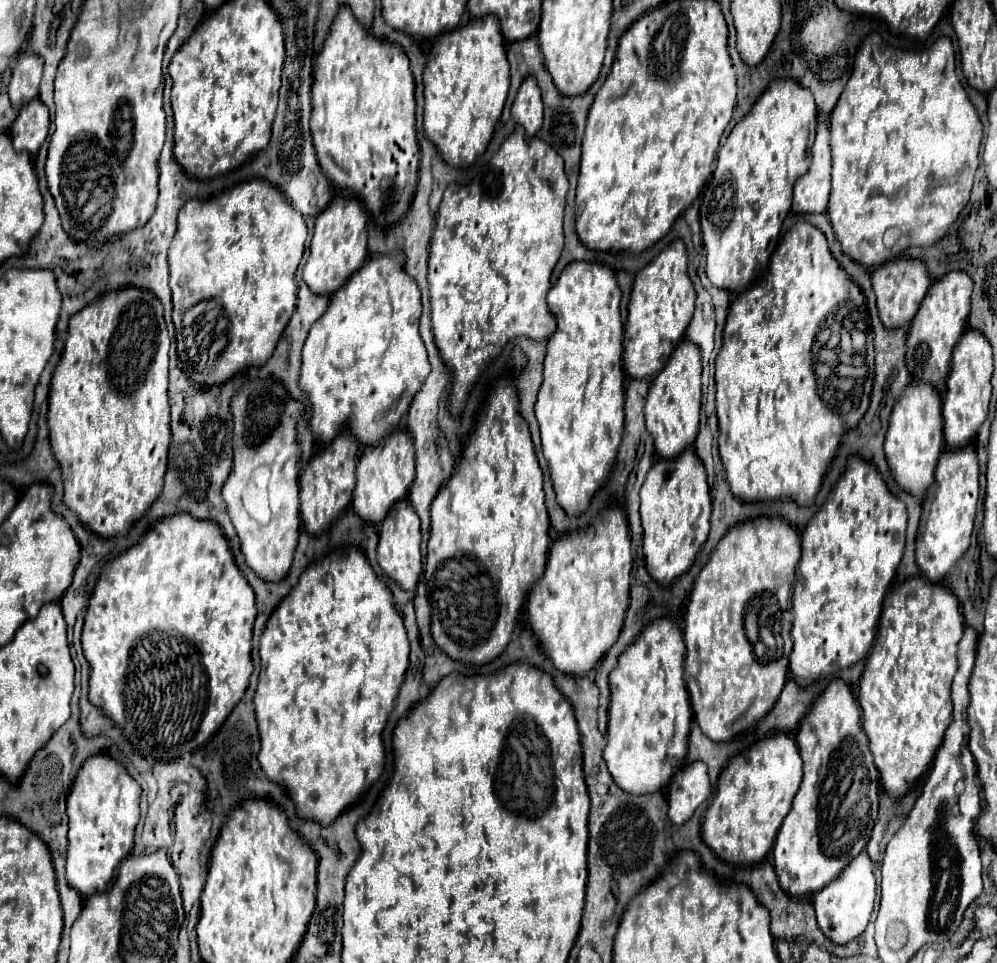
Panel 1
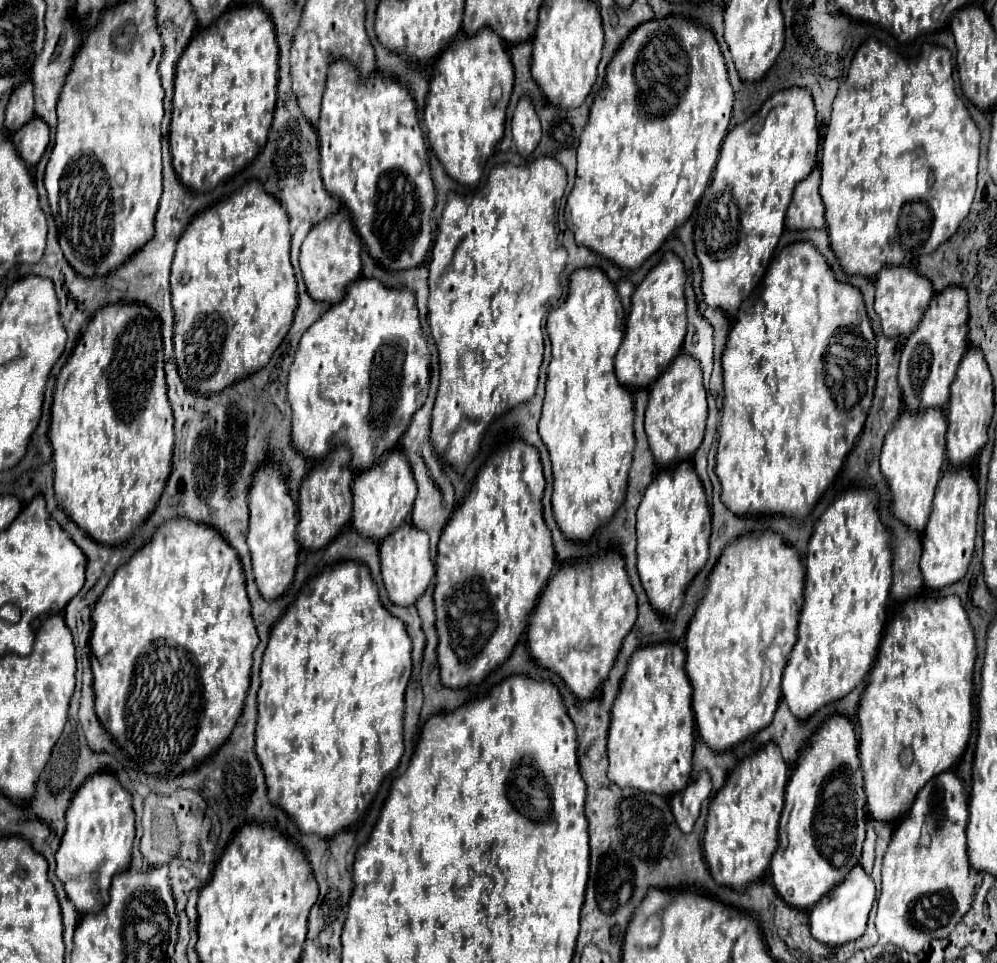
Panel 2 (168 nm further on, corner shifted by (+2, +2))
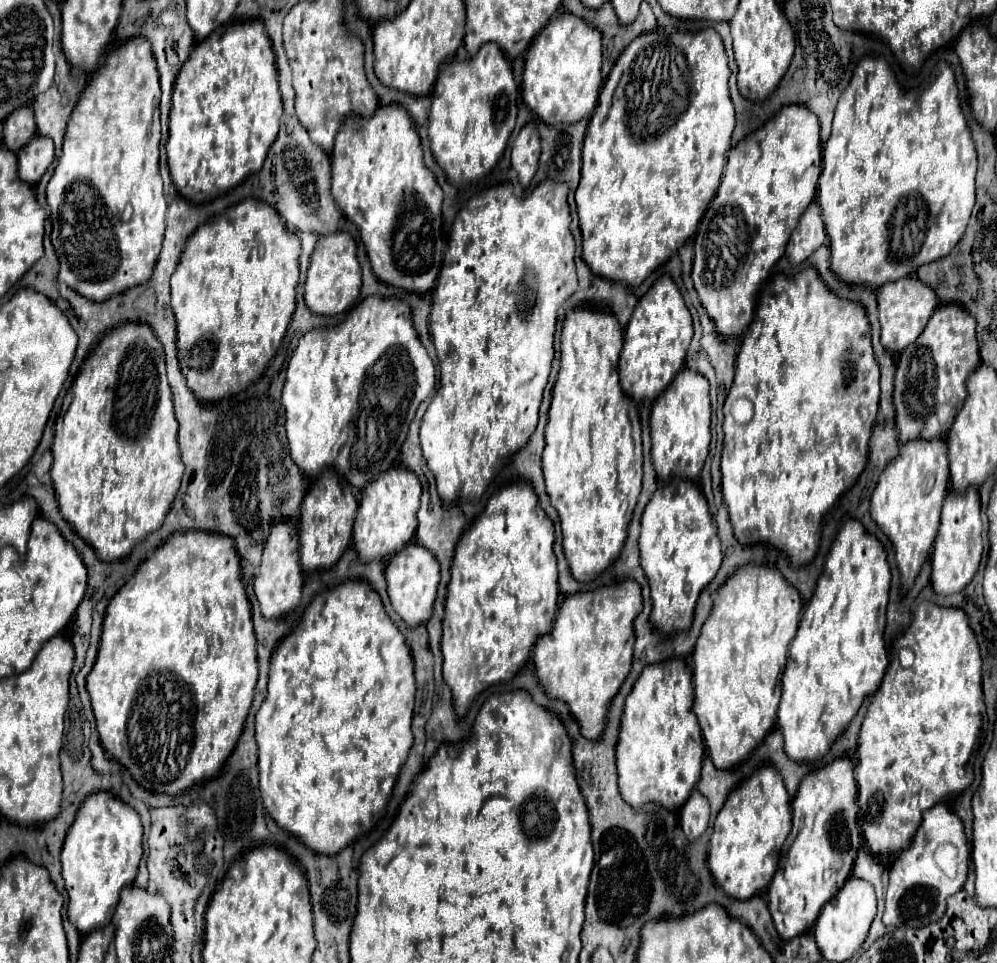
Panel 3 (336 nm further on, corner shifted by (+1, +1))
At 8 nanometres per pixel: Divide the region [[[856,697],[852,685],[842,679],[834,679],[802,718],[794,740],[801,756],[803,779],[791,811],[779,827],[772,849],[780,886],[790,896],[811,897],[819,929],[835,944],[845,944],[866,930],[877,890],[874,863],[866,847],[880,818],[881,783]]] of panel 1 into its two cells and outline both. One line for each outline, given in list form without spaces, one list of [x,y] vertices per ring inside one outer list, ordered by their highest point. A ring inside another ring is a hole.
[[[834,679],[821,691],[805,713],[794,734],[802,761],[803,779],[793,806],[776,834],[773,865],[780,886],[790,896],[811,897],[831,883],[851,859],[866,849],[875,823],[880,818],[881,783],[862,724],[862,710],[855,688],[842,679]]]
[[[866,849],[844,866],[839,876],[811,896],[819,929],[835,944],[845,944],[866,929],[873,912],[877,884],[874,863]]]

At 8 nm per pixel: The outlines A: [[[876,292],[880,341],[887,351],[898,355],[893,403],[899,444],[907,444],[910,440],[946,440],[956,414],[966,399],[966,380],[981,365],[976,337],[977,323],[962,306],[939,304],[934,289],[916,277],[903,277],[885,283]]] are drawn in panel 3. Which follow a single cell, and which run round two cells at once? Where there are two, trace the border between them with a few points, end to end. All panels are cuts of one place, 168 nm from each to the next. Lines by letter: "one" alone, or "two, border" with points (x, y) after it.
A: two, border (939, 304), (929, 316), (919, 335), (897, 354)

